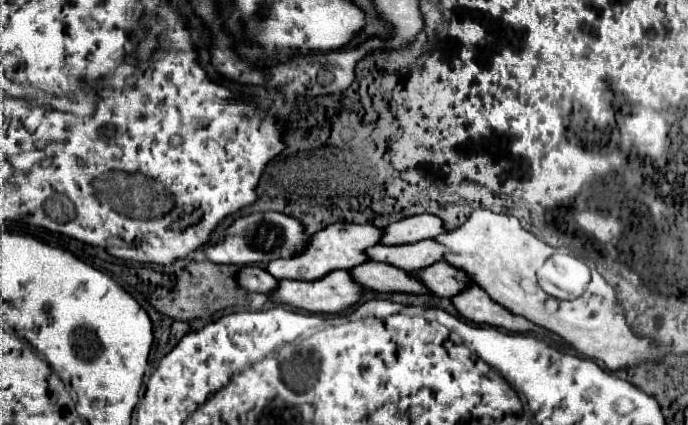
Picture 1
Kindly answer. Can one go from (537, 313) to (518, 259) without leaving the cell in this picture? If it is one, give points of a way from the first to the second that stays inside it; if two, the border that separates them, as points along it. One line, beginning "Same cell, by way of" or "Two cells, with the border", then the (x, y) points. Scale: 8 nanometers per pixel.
Same cell, by way of (515, 289)

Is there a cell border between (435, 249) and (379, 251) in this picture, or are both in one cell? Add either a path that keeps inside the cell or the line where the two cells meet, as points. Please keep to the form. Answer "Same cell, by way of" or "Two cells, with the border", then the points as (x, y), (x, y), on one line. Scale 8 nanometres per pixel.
Same cell, by way of (407, 254)

